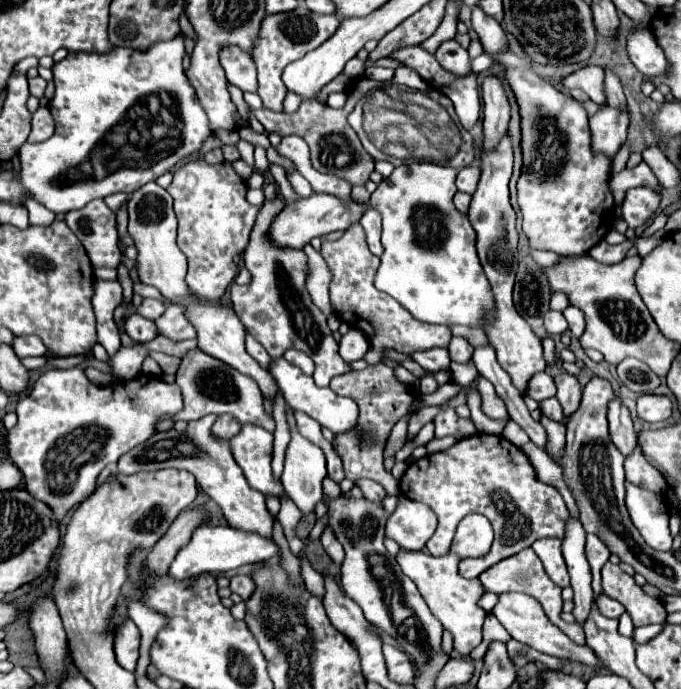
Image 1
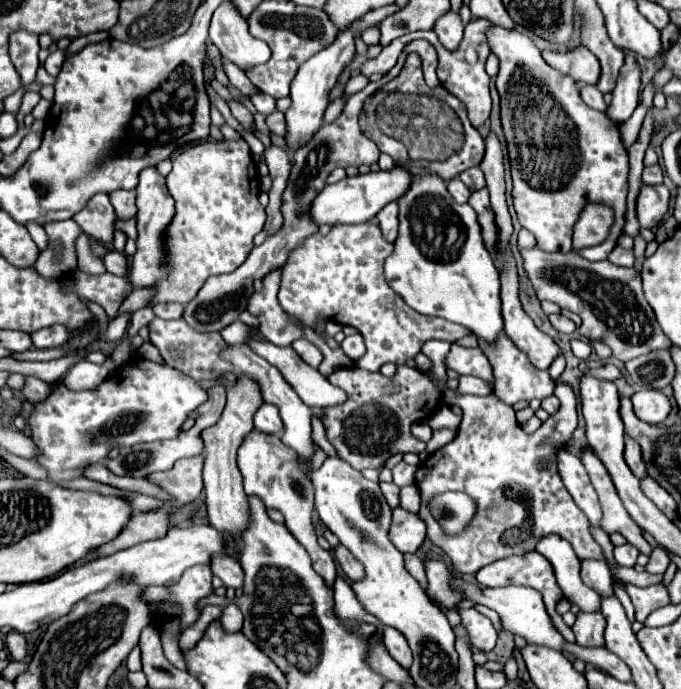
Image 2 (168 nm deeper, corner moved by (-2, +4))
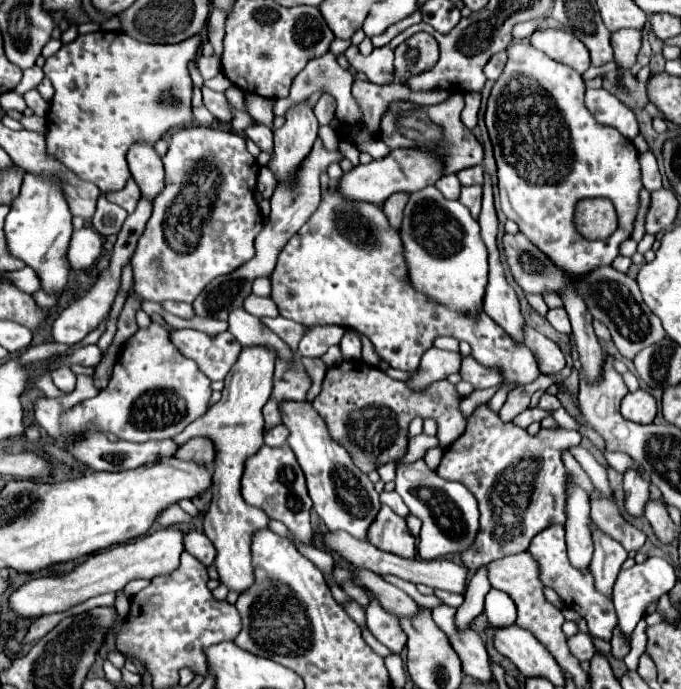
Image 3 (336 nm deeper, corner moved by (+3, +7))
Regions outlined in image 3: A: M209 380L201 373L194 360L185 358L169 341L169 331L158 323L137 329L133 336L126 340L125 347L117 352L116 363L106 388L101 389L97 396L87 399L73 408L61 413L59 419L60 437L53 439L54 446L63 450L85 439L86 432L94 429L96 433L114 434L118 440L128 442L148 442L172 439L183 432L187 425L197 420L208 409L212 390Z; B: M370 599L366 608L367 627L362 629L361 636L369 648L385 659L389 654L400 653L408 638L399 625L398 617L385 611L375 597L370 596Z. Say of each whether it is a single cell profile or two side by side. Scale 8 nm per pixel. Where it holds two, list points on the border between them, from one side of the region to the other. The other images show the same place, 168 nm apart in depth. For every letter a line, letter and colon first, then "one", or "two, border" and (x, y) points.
A: one
B: two, border (366, 628), (379, 641), (392, 652)

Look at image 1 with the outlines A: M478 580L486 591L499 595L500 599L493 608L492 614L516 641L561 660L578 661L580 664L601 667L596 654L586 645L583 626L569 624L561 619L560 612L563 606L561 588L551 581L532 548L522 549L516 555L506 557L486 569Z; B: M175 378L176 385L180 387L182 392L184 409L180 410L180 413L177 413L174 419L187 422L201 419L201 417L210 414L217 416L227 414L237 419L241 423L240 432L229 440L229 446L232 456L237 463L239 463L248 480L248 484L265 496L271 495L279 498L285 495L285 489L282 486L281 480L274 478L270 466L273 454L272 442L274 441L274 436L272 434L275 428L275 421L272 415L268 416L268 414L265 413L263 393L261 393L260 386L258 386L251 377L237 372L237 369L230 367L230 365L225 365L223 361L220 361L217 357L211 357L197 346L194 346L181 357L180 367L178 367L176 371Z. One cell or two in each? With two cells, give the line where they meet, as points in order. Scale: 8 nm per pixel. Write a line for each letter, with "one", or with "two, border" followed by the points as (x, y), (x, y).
A: two, border (499, 596), (508, 591), (529, 594), (553, 624), (576, 644), (585, 645)
B: two, border (241, 424), (260, 424), (272, 432)

